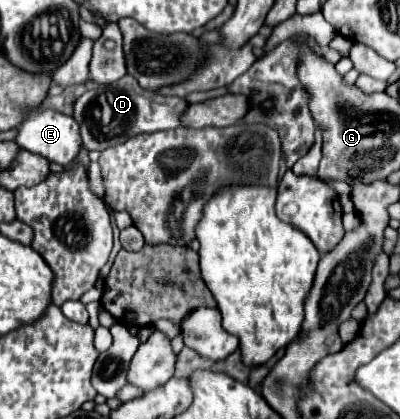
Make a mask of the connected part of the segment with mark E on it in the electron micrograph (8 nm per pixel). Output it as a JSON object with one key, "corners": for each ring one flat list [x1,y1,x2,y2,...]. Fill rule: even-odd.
{"corners":[[32,109,32,111,28,113,28,119,20,125,16,143,18,143,22,149,32,151,32,153,36,153,36,155,42,155,42,157,46,157,50,163,58,163,58,165,62,165,62,167,72,165,74,159,76,159,78,153,80,153,80,147,82,147,80,127,78,127,78,123,74,121,74,117,64,115,64,113,58,113,58,111,52,111,52,109,46,109,46,111]]}

